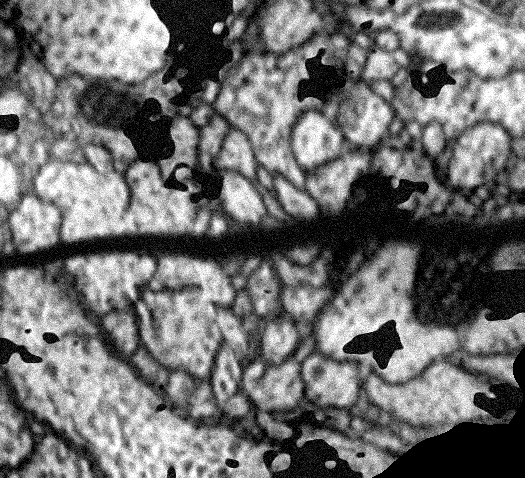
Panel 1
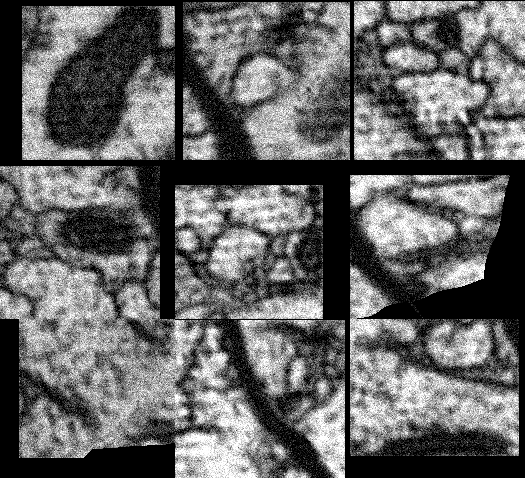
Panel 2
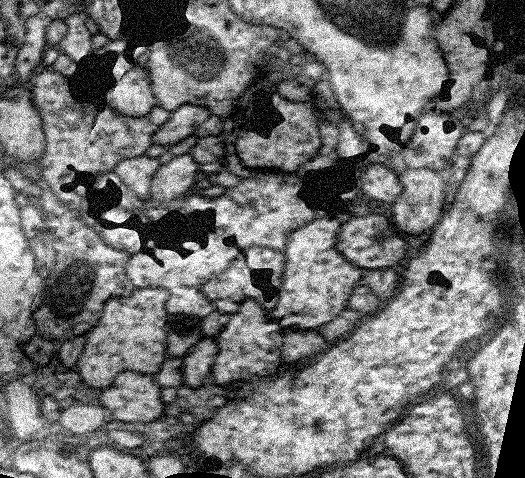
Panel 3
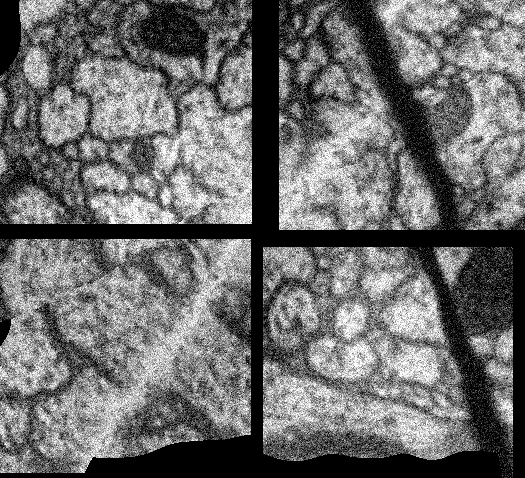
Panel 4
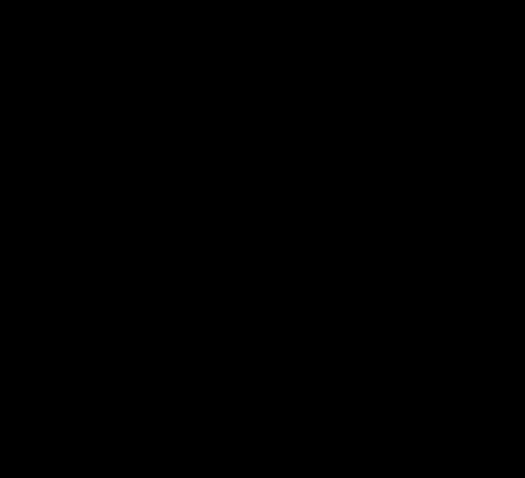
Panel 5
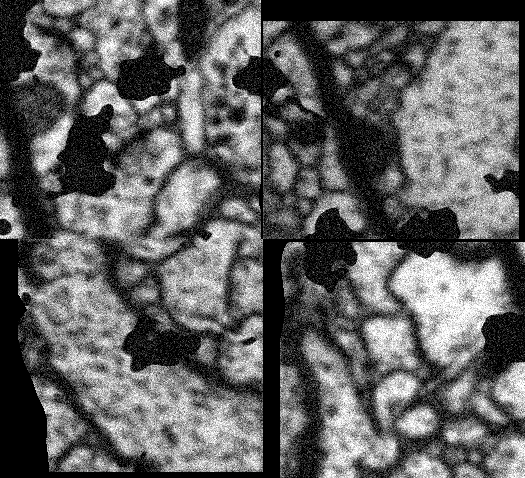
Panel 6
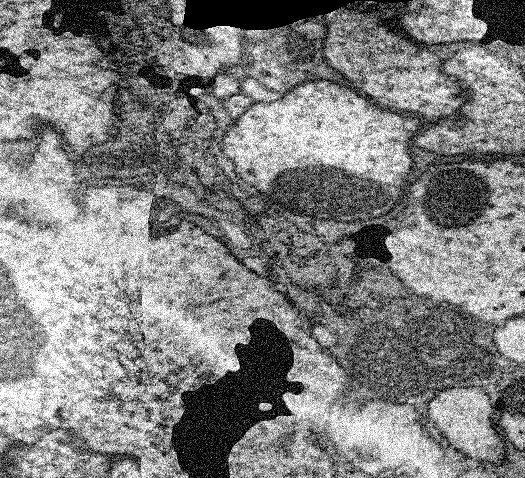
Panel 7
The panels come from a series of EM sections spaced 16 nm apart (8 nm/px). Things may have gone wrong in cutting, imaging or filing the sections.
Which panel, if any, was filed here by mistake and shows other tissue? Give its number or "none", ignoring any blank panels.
7

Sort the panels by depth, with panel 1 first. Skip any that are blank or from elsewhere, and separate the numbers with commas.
1, 2, 3, 4, 6

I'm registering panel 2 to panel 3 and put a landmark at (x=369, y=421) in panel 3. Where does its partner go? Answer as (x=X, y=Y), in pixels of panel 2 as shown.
(x=57, y=374)

